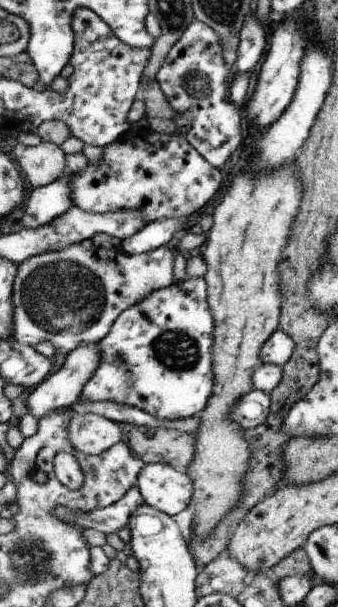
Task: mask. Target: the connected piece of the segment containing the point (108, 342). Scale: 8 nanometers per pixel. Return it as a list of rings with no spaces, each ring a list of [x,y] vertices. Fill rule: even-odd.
[[[198,277],[196,280],[188,279],[174,282],[167,288],[154,290],[152,294],[148,294],[147,298],[140,300],[138,304],[130,306],[116,318],[115,324],[112,326],[111,332],[98,344],[102,354],[100,354],[100,366],[94,370],[94,374],[90,376],[90,380],[84,384],[78,402],[102,402],[102,401],[116,401],[120,404],[127,404],[144,412],[148,412],[150,416],[156,416],[161,420],[183,420],[192,416],[198,416],[204,410],[204,406],[208,402],[209,396],[212,394],[213,389],[213,372],[212,372],[212,343],[213,343],[213,330],[215,324],[211,310],[207,301],[207,282]]]

